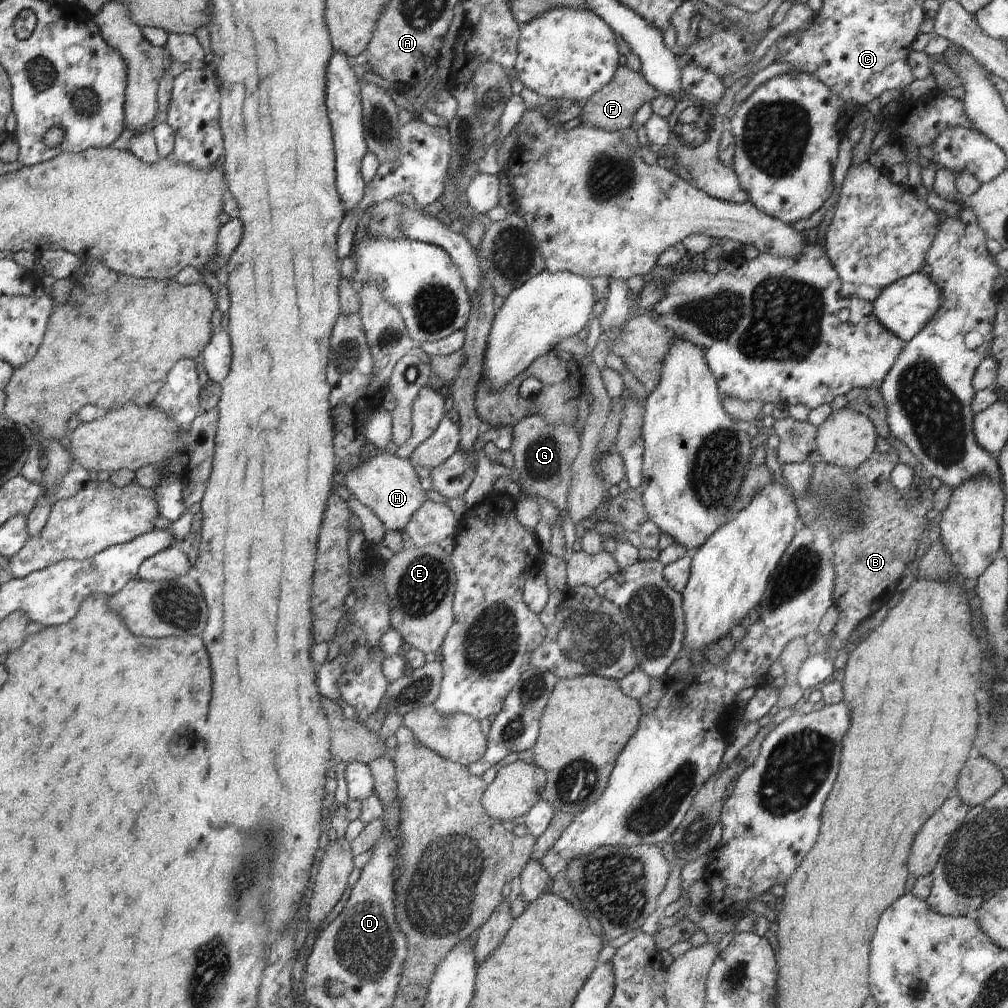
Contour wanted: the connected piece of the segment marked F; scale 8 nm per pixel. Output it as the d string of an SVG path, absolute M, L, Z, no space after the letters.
M626 65L617 68L614 78L583 104L579 126L594 127L606 132L623 131L631 126L637 110L645 102L651 102L660 94L640 73L630 70Z

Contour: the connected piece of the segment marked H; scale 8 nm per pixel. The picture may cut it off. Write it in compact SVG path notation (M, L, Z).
M386 450L361 465L347 466L344 472L345 486L355 498L378 516L387 531L404 531L415 512L429 500L413 464L408 459L397 457L391 450Z

